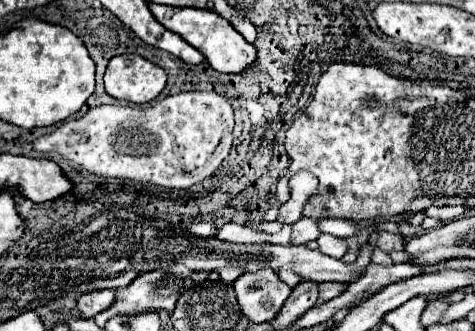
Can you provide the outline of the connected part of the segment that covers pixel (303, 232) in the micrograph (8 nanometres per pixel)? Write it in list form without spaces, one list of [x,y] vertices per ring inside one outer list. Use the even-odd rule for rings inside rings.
[[[301,218],[293,224],[293,232],[291,232],[291,244],[307,244],[309,240],[317,240],[319,238],[319,228],[315,220],[309,218]]]

